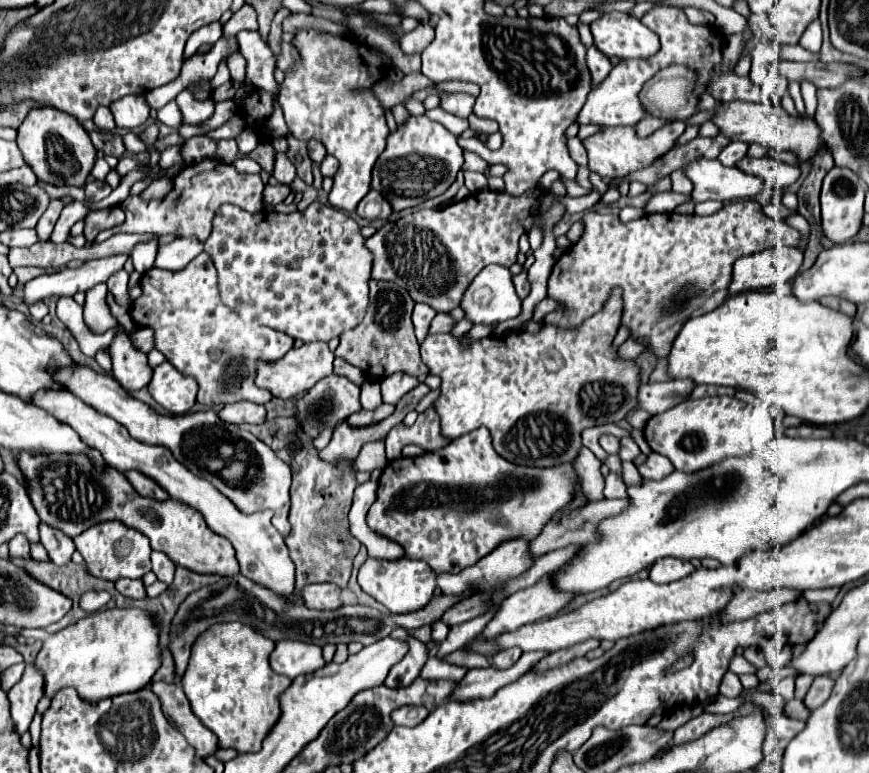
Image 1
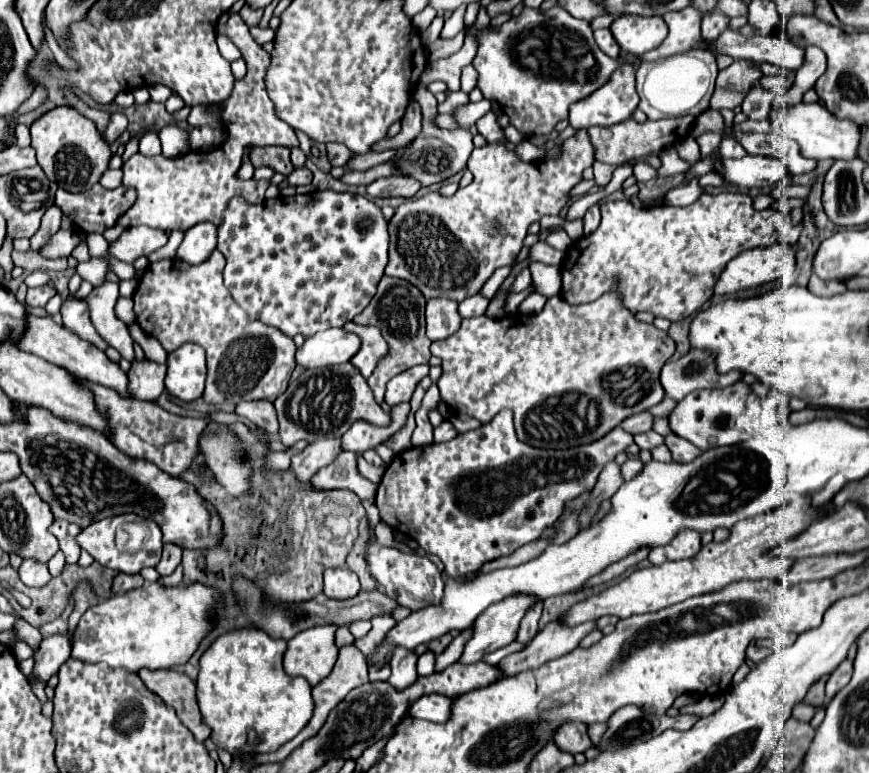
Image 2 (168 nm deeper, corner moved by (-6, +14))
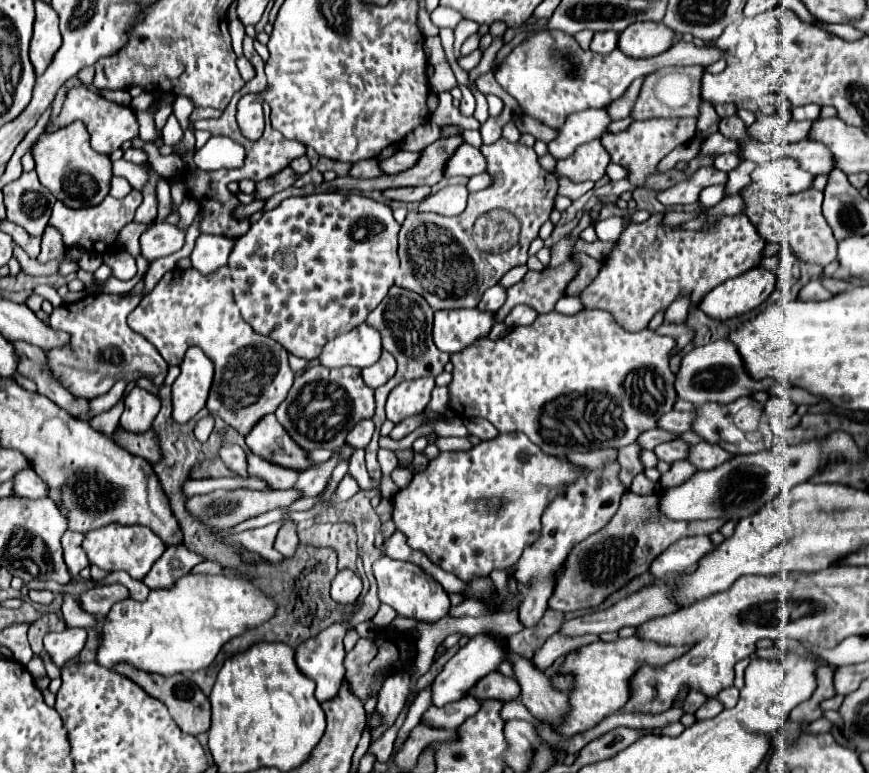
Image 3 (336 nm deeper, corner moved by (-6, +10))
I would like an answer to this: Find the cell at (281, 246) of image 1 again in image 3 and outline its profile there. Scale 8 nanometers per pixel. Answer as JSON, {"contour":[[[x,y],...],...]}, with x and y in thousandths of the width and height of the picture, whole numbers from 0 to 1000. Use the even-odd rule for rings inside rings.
{"contour":[[[382,247],[382,250],[361,250],[361,252],[352,252],[352,255],[334,255],[329,260],[325,260],[325,265],[320,265],[318,270],[304,276],[299,281],[299,286],[290,288],[285,301],[272,309],[272,317],[265,327],[262,335],[262,345],[267,353],[267,366],[269,366],[269,389],[276,400],[278,413],[295,426],[299,433],[313,436],[315,441],[320,441],[322,446],[327,446],[327,451],[341,462],[348,462],[352,467],[366,464],[371,457],[371,449],[375,446],[377,439],[384,439],[391,431],[398,431],[407,423],[412,423],[414,418],[421,415],[423,405],[430,402],[435,397],[435,392],[444,384],[446,374],[453,369],[453,358],[458,353],[460,345],[460,335],[458,335],[458,299],[460,291],[456,288],[456,283],[451,281],[451,270],[437,260],[430,260],[426,255],[419,255],[414,250],[391,250],[391,247]]]}

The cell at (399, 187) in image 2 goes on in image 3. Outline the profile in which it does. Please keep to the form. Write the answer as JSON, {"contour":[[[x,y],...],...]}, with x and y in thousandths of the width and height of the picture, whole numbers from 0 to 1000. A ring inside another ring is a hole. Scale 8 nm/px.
{"contour":[[[460,242],[460,245],[444,245],[442,255],[444,257],[456,257],[456,260],[486,260],[495,252],[495,242]]]}

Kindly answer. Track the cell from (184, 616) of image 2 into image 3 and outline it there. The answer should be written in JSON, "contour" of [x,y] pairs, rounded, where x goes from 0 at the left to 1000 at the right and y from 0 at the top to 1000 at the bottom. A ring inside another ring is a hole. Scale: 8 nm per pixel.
{"contour":[[[214,744],[196,762],[173,765],[168,777],[143,775],[133,780],[120,803],[120,824],[113,837],[113,860],[129,865],[133,858],[152,858],[154,863],[200,873],[237,865],[253,840],[283,814],[292,814],[315,798],[320,777],[281,749],[258,744]]]}

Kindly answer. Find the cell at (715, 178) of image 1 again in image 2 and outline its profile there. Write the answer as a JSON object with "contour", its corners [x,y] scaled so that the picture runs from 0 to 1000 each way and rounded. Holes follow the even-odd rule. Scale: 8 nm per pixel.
{"contour":[[[858,201],[854,206],[829,206],[829,219],[829,226],[838,239],[847,239],[854,245],[888,242],[907,224],[900,208],[893,208],[891,203],[868,201]]]}

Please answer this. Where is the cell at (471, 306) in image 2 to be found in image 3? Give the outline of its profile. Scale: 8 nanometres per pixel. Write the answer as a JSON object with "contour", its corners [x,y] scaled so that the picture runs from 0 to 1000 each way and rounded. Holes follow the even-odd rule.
{"contour":[[[568,369],[566,374],[562,374],[555,382],[555,389],[550,392],[552,402],[573,402],[582,389],[582,371],[578,369]]]}

